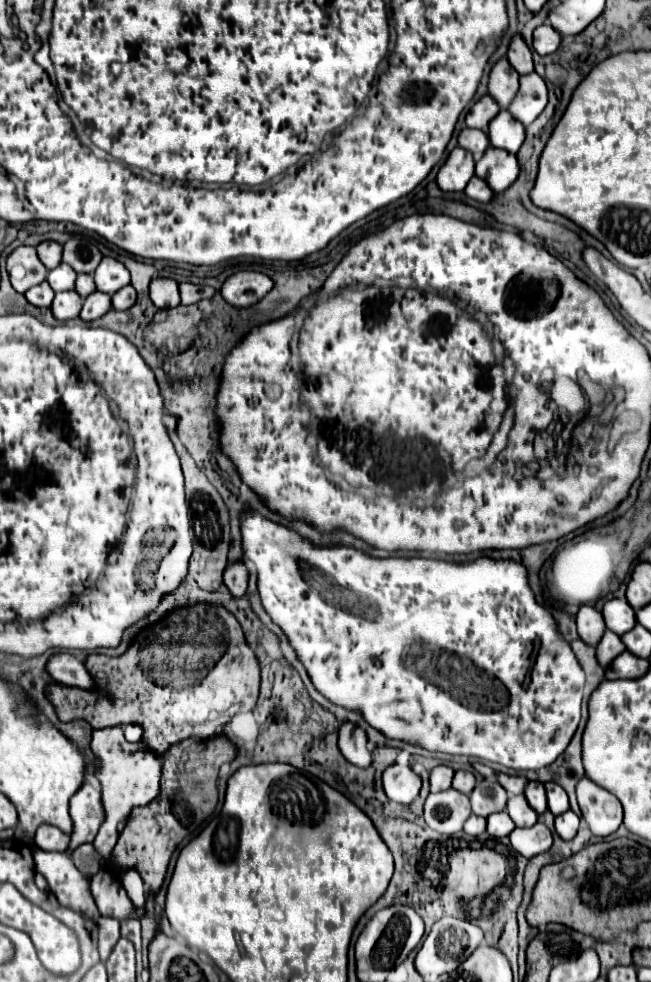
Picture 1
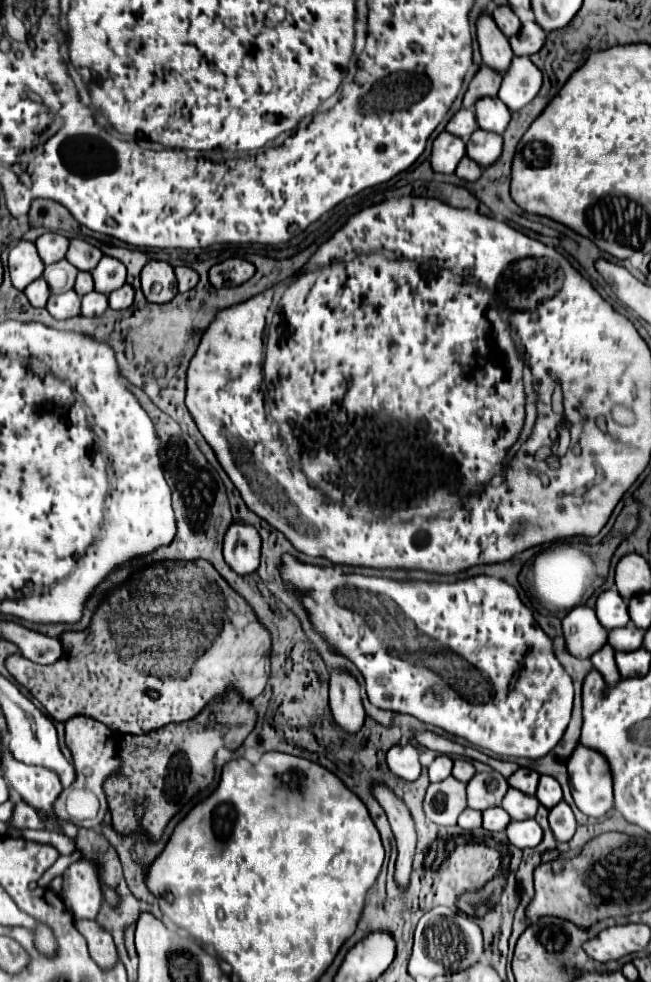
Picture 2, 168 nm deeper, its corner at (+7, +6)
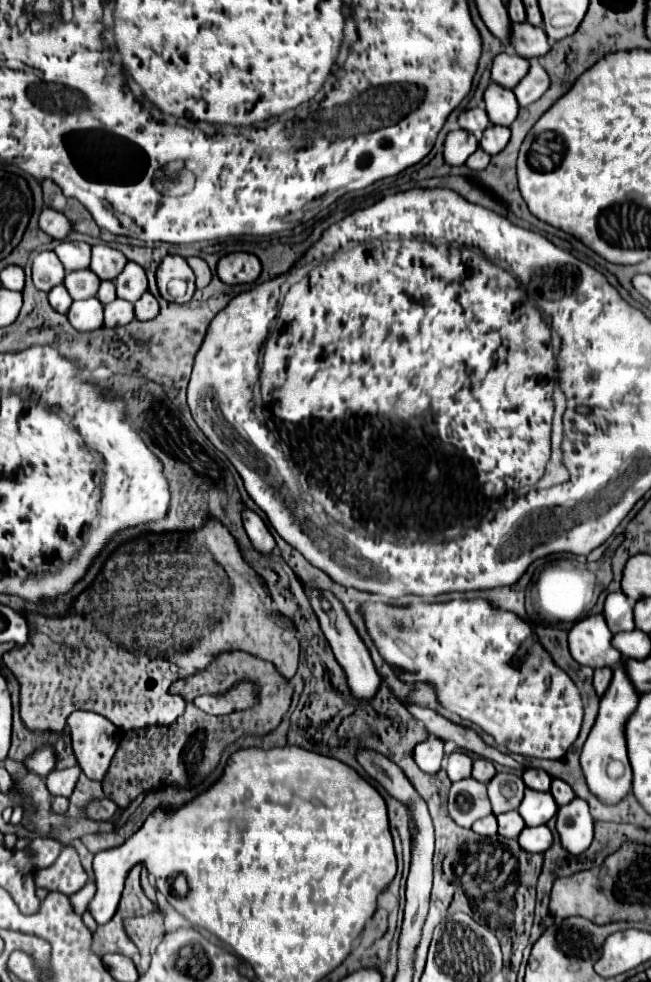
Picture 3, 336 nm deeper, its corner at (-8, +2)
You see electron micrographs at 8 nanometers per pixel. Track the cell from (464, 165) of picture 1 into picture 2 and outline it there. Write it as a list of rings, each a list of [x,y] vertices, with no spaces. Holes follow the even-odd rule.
[[[441,132],[433,142],[431,166],[439,174],[453,174],[463,156],[465,156],[463,140],[449,132]]]

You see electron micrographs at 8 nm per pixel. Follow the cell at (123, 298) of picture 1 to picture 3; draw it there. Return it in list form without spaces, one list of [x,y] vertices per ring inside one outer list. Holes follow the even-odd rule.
[[[146,292],[136,304],[134,304],[134,308],[136,308],[136,318],[138,320],[152,320],[152,318],[156,318],[158,316],[158,312],[160,312],[160,306],[158,306],[158,300],[150,294],[150,292]]]

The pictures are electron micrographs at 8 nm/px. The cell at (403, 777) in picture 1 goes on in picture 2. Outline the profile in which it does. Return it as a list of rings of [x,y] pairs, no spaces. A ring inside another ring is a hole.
[[[413,744],[407,746],[393,746],[387,752],[387,768],[391,770],[393,776],[415,782],[421,774],[421,764],[417,758],[417,748]]]

